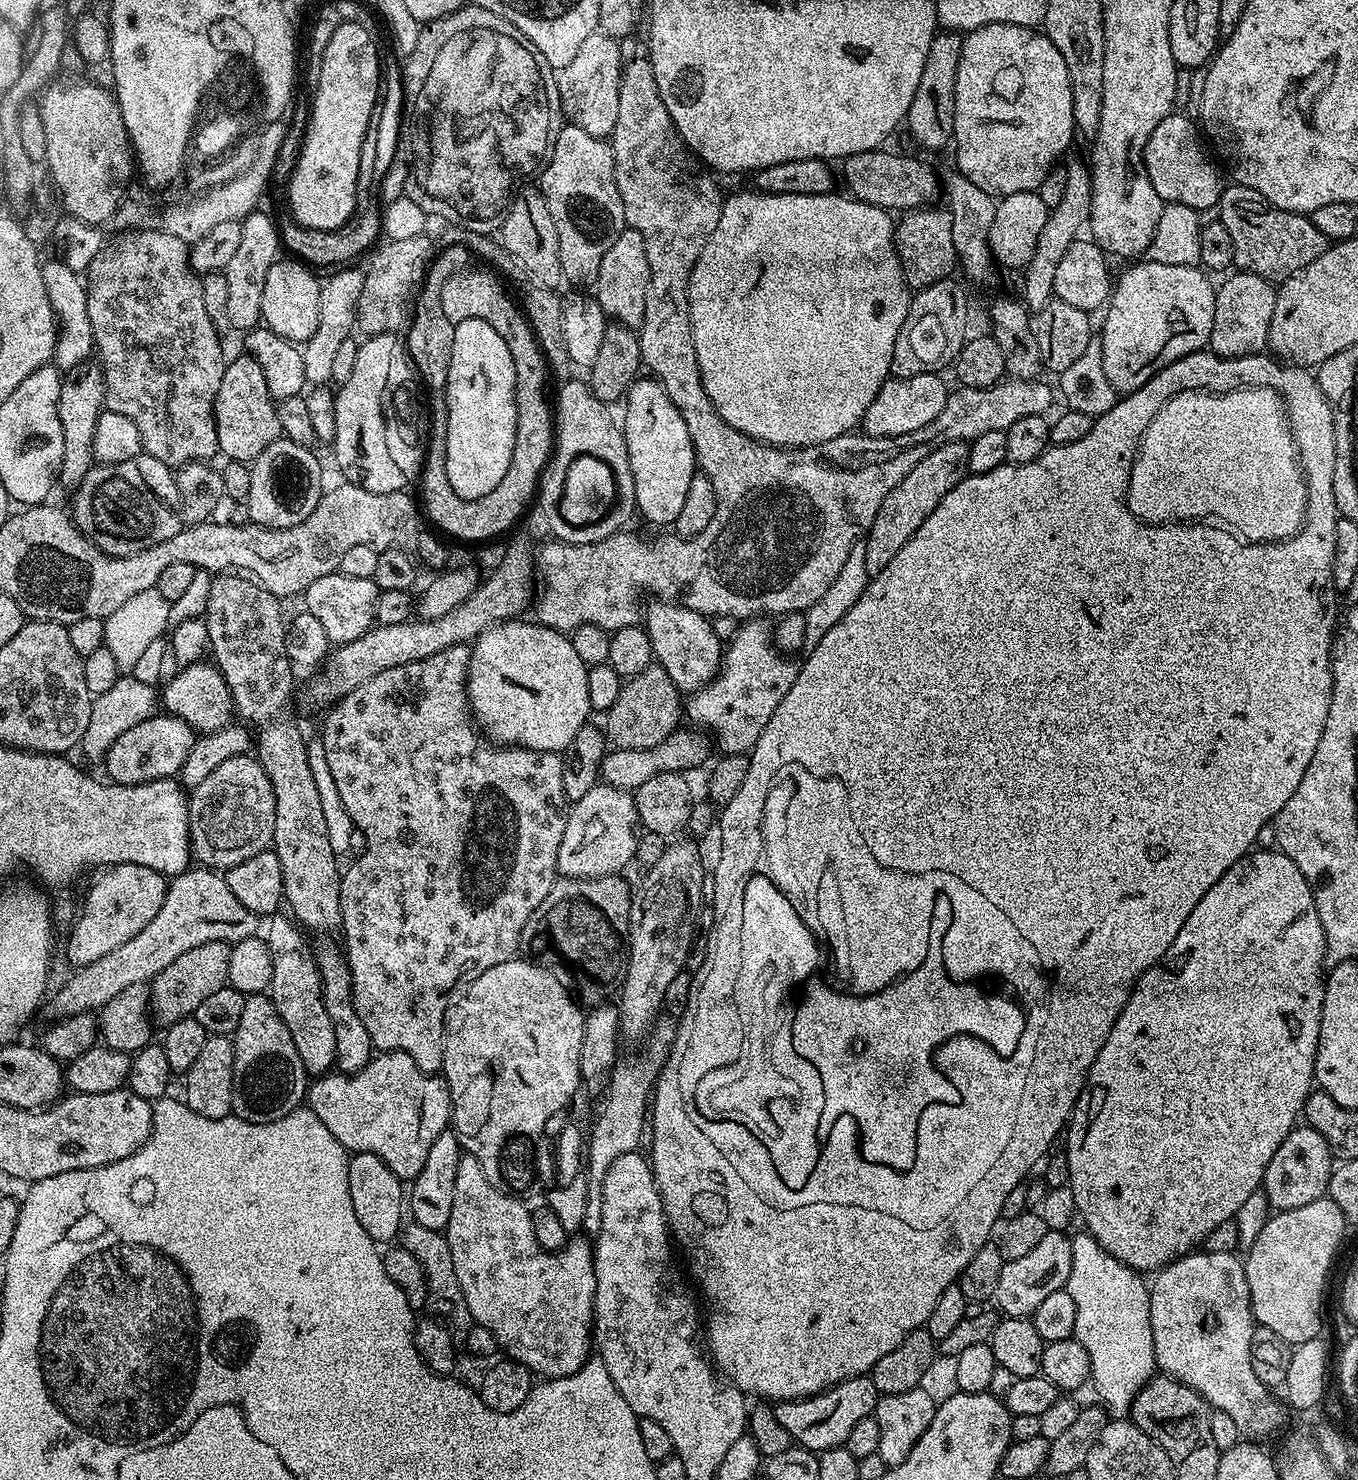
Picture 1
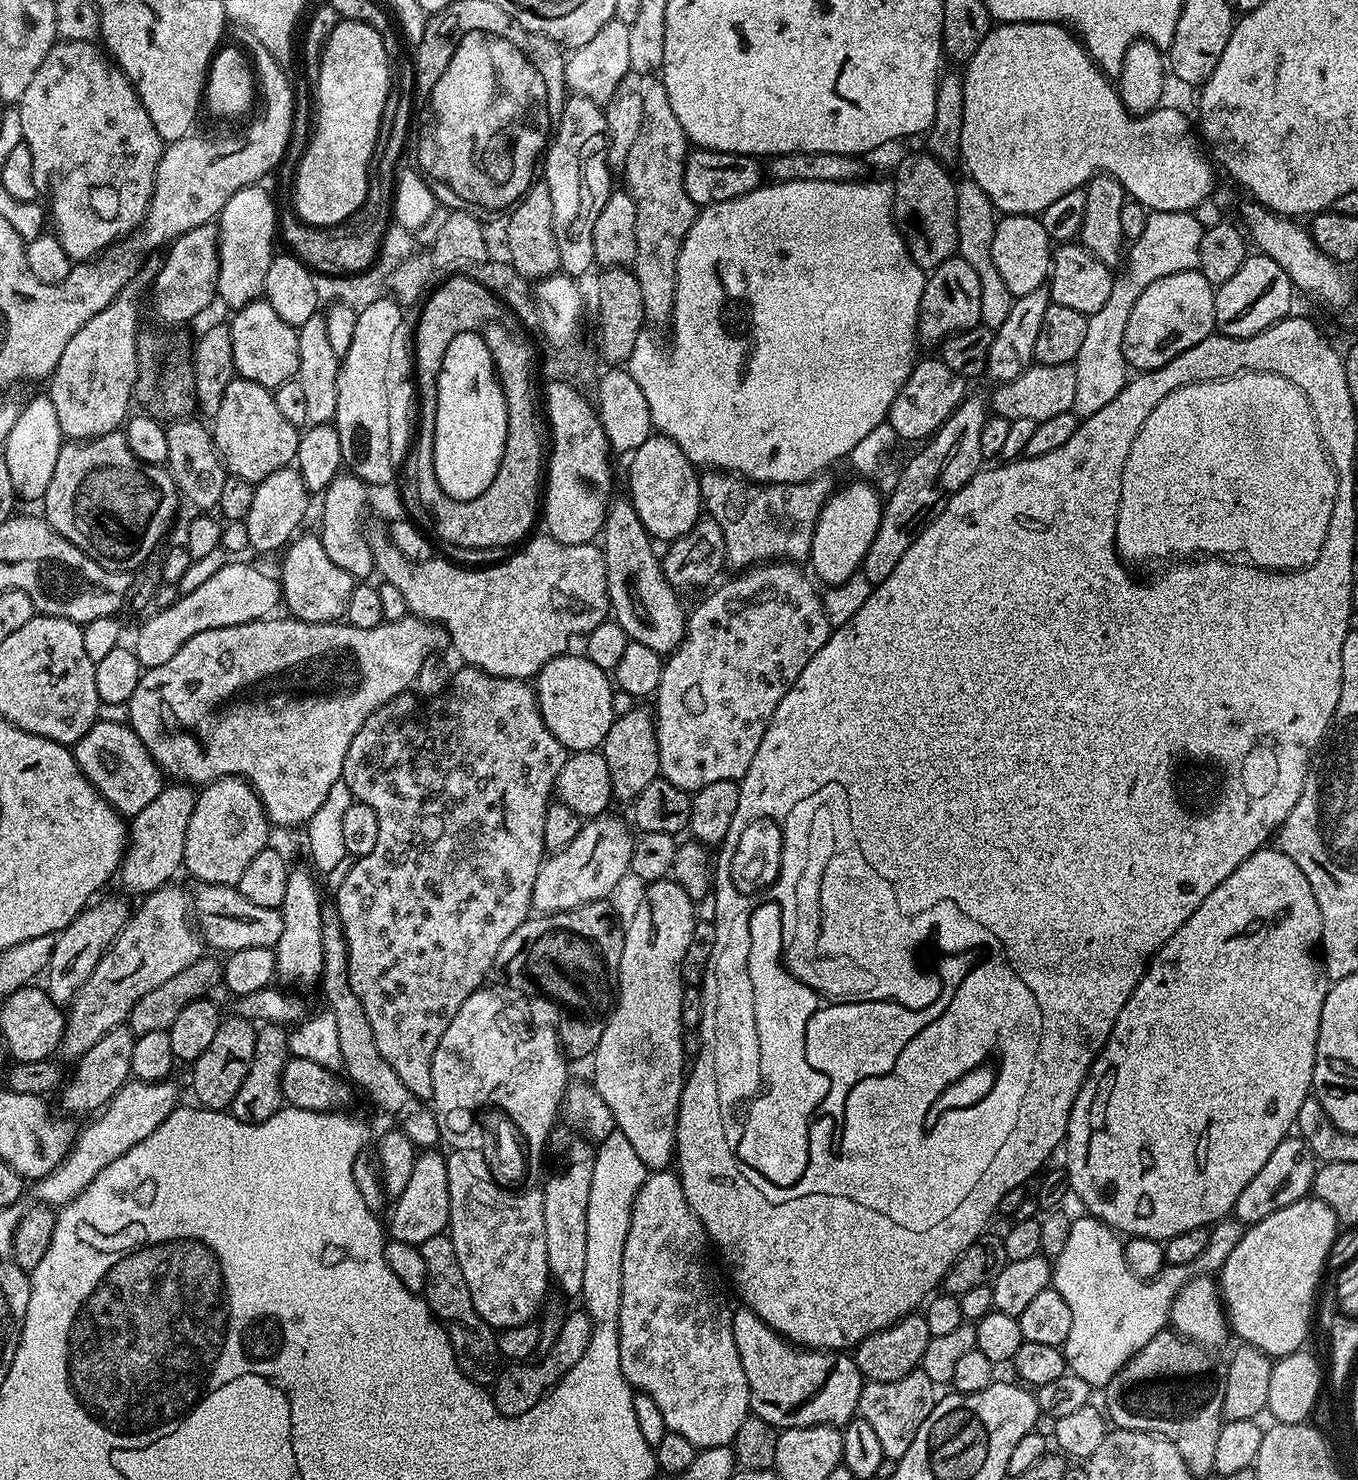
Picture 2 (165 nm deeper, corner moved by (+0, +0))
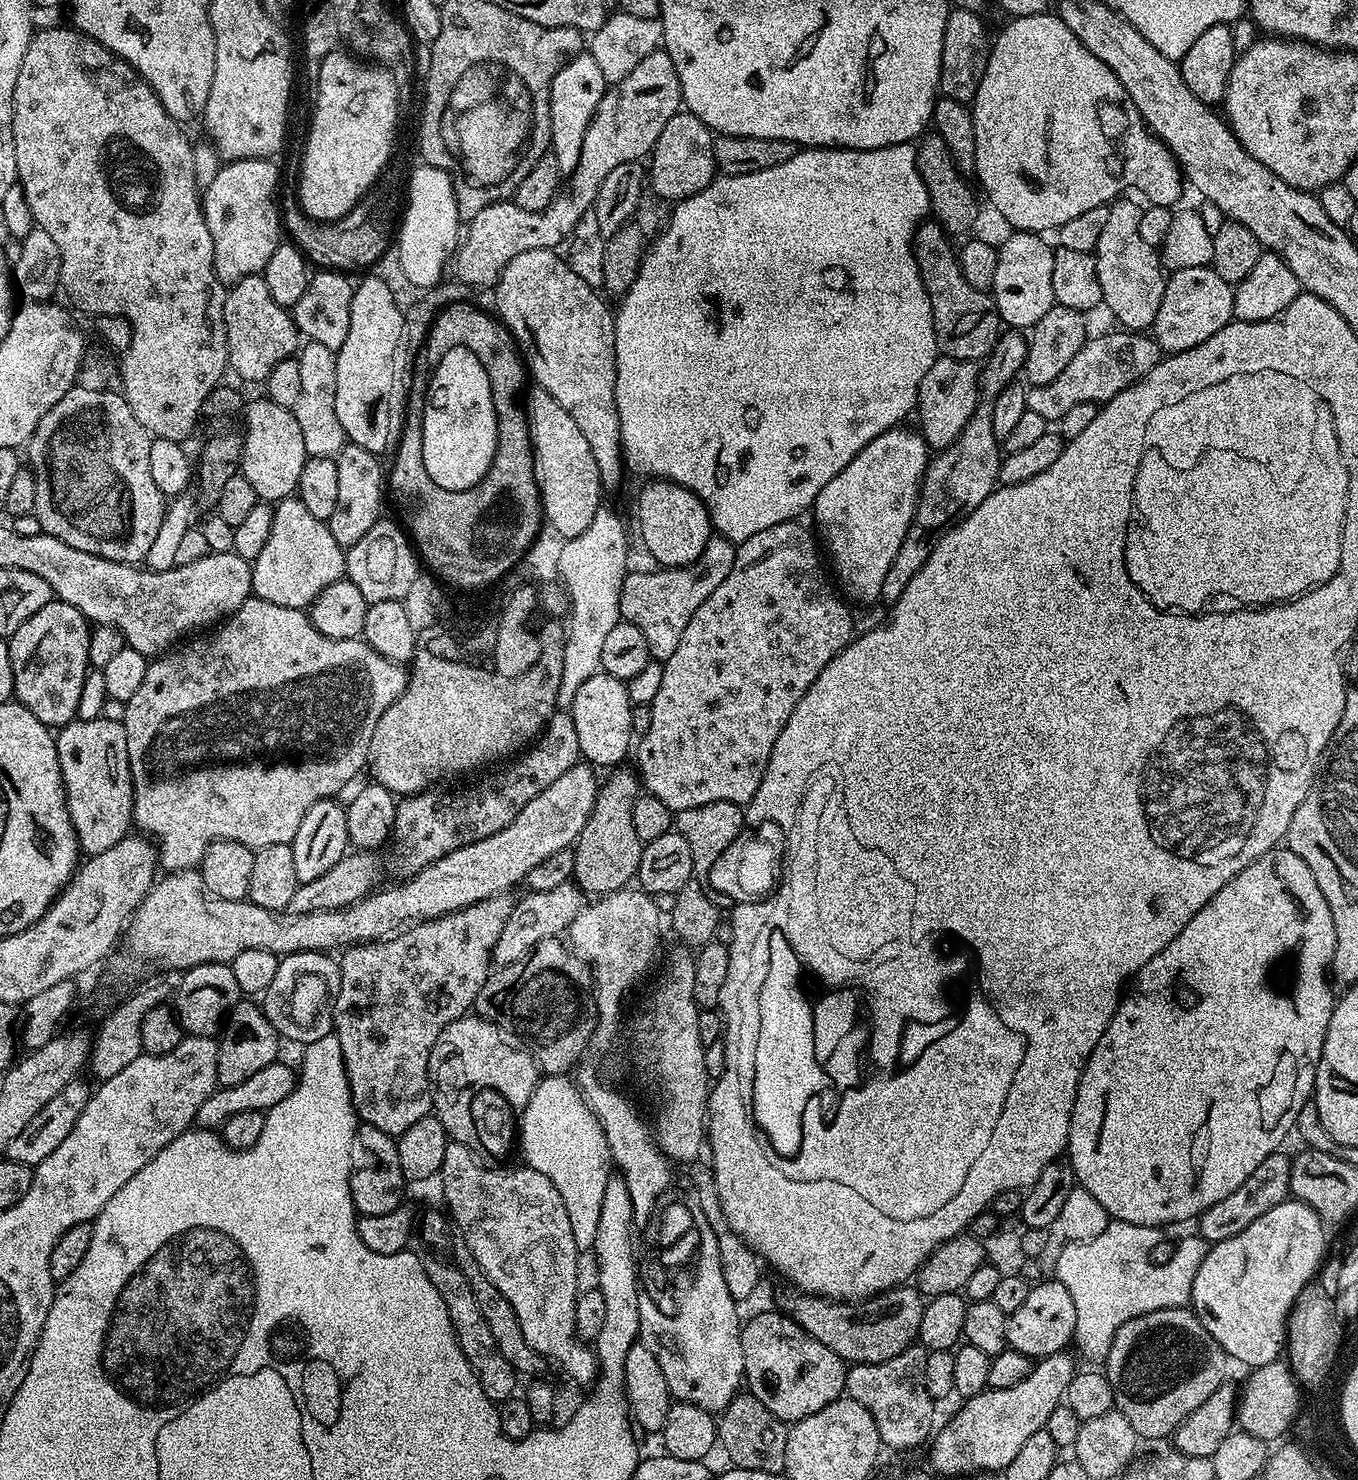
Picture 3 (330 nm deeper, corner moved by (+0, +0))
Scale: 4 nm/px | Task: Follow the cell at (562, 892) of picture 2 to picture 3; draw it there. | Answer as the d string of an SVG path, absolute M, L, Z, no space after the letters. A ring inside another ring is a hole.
M572 882L554 886L554 890L524 894L521 900L517 899L512 905L510 918L506 918L506 926L502 929L502 934L498 937L498 942L492 951L493 961L500 966L521 963L538 942L551 940L567 933L574 918L578 918L578 914L585 906L585 893Z

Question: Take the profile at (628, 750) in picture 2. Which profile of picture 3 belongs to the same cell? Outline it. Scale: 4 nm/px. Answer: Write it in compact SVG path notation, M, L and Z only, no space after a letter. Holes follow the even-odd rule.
M620 766L609 771L596 789L594 810L582 826L582 834L576 840L574 851L574 883L581 892L599 898L609 892L621 891L637 879L640 871L642 841L634 834L634 802L642 794L639 775Z

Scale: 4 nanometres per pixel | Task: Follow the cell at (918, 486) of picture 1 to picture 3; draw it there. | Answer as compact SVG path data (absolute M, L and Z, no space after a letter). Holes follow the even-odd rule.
M1008 330L1001 335L992 348L992 355L983 361L980 374L982 399L970 422L966 422L962 434L958 434L949 448L939 449L929 459L910 530L906 530L906 538L902 538L898 555L894 557L894 562L890 562L890 570L886 570L886 582L882 582L880 600L886 602L885 605L896 604L898 598L902 598L902 590L906 590L906 586L910 586L910 578L914 578L914 574L922 570L926 558L930 558L934 546L945 532L953 524L969 516L975 508L982 506L985 498L996 491L1000 479L1002 444L994 434L992 404L1000 397L1004 387L1021 375L1029 341L1029 337L1020 330Z

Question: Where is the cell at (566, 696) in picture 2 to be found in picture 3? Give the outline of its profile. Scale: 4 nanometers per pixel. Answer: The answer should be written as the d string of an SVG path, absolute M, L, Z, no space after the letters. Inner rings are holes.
M601 670L586 678L586 682L582 682L582 687L578 690L570 711L574 718L574 726L578 730L581 757L589 765L601 764L604 770L608 770L625 763L624 755L627 754L628 747L630 752L634 744L632 707L633 702L628 696L628 685L625 681Z

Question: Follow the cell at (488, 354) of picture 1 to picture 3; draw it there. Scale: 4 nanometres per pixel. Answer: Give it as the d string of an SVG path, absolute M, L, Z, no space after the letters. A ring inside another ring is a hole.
M448 348L431 369L432 377L426 389L425 418L422 422L422 462L426 462L426 474L451 492L474 488L490 470L498 442L498 422L492 397L492 383L486 374L486 363L476 357L470 348Z

